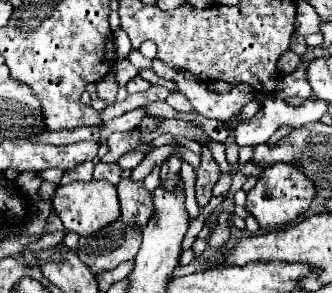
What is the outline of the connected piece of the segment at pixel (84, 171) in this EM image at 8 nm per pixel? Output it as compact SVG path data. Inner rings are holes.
M81 163L69 171L65 171L63 179L61 179L61 185L67 185L67 183L73 183L73 181L89 181L93 179L93 163Z

